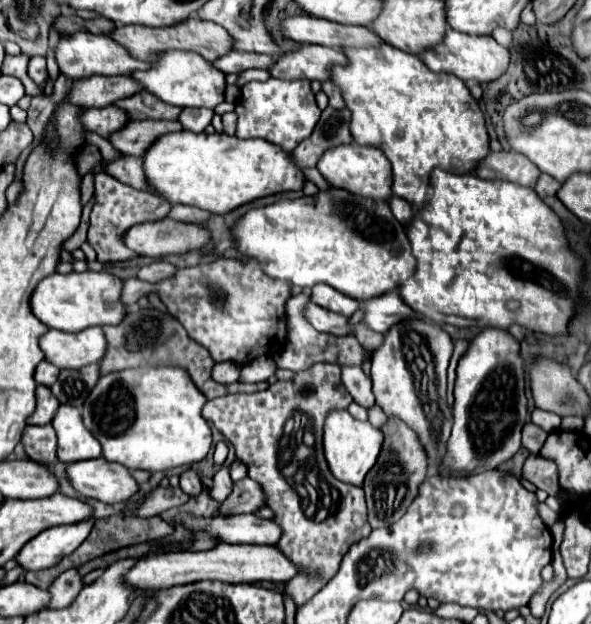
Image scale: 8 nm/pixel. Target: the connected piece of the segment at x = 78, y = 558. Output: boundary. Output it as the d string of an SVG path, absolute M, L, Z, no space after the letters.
M112 515L112 517L106 517L106 519L96 519L94 521L94 529L92 533L88 535L88 539L74 551L70 553L68 557L64 557L58 565L54 567L48 567L48 569L42 569L42 571L28 571L24 577L28 583L40 587L40 589L46 589L48 583L58 577L60 573L72 569L72 567L80 567L82 563L94 559L94 557L100 557L104 553L110 553L110 551L116 551L116 549L122 549L122 547L128 547L128 545L138 545L138 543L144 543L144 541L156 541L156 539L164 539L168 535L174 533L174 527L168 525L162 517L148 517L148 519L140 519L140 517L134 517L134 515Z

